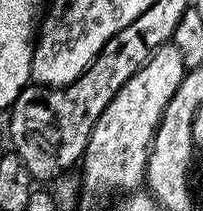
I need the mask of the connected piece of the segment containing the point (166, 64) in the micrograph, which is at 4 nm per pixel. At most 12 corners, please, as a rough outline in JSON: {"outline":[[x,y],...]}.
{"outline":[[171,41],[115,93],[79,164],[87,194],[145,183],[186,70]]}

